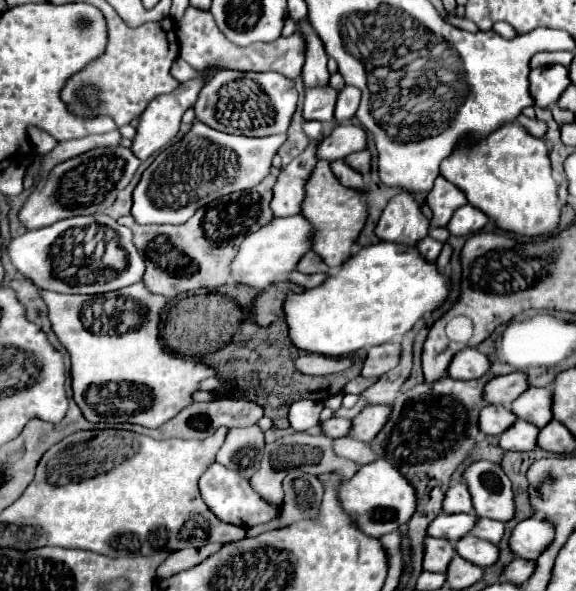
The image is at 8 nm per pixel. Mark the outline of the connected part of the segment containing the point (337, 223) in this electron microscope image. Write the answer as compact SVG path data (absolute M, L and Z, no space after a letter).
M319 161L311 179L307 181L307 197L303 201L303 215L313 223L315 227L315 239L313 239L313 251L323 257L323 261L337 271L347 257L351 257L353 247L357 245L357 237L361 235L369 207L365 201L365 191L355 191L351 187L345 187L339 183L339 179L329 169L329 161Z

